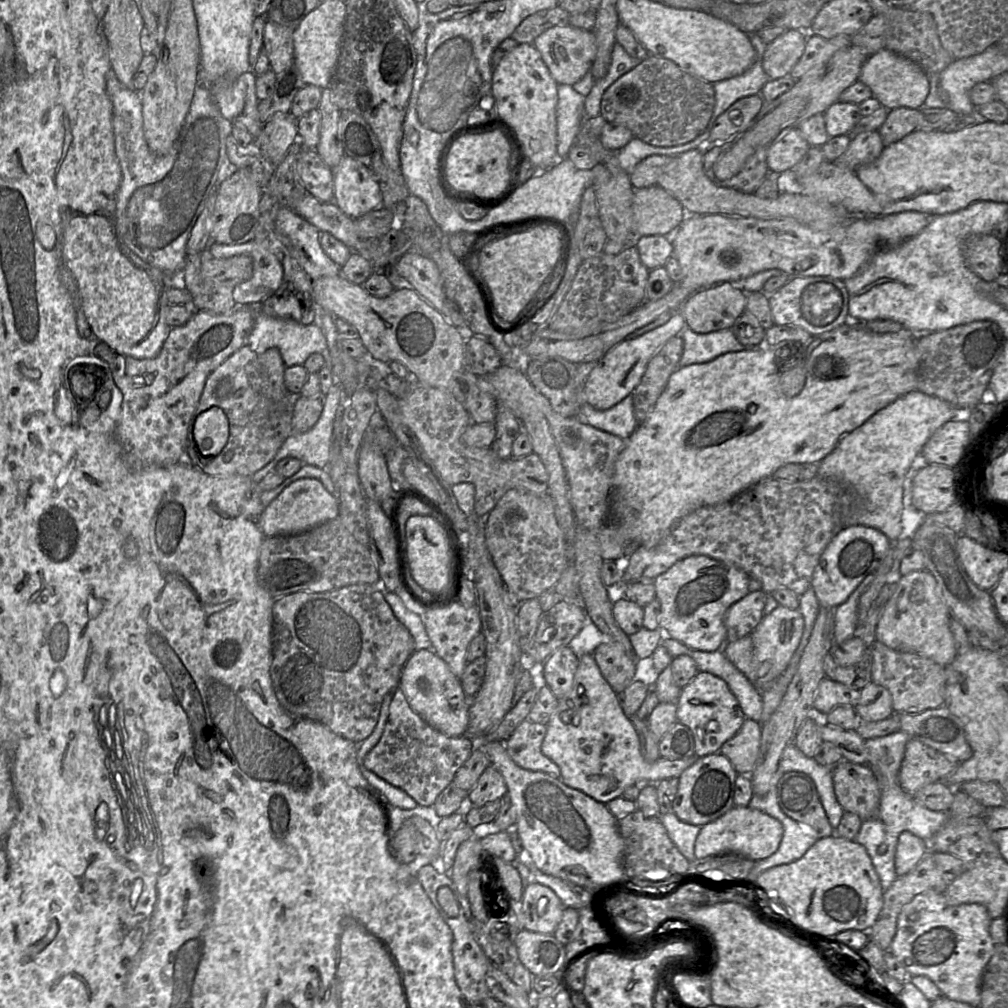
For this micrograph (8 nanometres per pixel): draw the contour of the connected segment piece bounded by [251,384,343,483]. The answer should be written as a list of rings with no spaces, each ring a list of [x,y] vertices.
[[[333,384],[328,393],[323,397],[323,409],[316,424],[308,431],[301,434],[291,434],[277,451],[275,457],[263,468],[255,472],[251,478],[255,483],[259,483],[268,473],[270,473],[276,465],[286,457],[294,457],[303,462],[316,466],[318,468],[327,468],[331,461],[331,450],[333,447],[333,429],[334,420],[339,411],[343,407],[343,391],[339,384]]]

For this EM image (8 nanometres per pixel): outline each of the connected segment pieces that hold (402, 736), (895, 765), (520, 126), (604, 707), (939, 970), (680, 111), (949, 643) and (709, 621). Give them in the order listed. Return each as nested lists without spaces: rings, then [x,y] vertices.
[[[397,688],[382,736],[364,757],[364,766],[392,786],[405,791],[417,805],[432,807],[438,795],[471,756],[477,742],[467,735],[449,737],[429,726],[410,708],[403,692]]]
[[[899,730],[883,737],[867,739],[864,742],[869,754],[867,765],[871,768],[878,781],[881,798],[877,815],[862,821],[861,828],[854,841],[866,848],[879,877],[883,894],[897,877],[895,872],[895,850],[900,834],[908,831],[928,842],[949,819],[948,812],[934,811],[922,806],[899,785],[899,769],[906,744],[910,739],[909,734]]]
[[[518,44],[493,69],[492,94],[497,116],[516,136],[524,160],[529,158],[538,171],[548,170],[560,160],[557,152],[557,88],[558,83],[533,44]]]
[[[584,654],[579,658],[573,687],[567,695],[559,698],[558,706],[546,727],[547,731],[541,751],[543,755],[558,765],[562,782],[603,804],[608,804],[613,799],[621,797],[630,786],[656,784],[663,779],[678,778],[699,758],[693,756],[686,759],[669,760],[659,757],[654,762],[646,761],[641,753],[640,740],[631,718],[624,714],[618,694],[602,676],[591,654]]]
[[[922,892],[916,895],[909,903],[903,906],[898,919],[897,919],[897,929],[896,934],[889,946],[889,949],[885,952],[890,952],[904,967],[908,973],[908,980],[913,976],[926,976],[938,987],[942,992],[942,996],[945,996],[951,1000],[958,1002],[963,1002],[974,1007],[980,1006],[981,1001],[981,979],[986,965],[988,964],[990,958],[994,953],[994,942],[990,936],[989,927],[991,918],[989,916],[988,910],[985,906],[978,903],[968,903],[960,905],[949,905],[945,899],[944,894],[938,894],[935,892]]]
[[[648,54],[604,92],[600,115],[609,123],[626,126],[634,137],[645,143],[671,147],[699,136],[708,126],[714,106],[711,83],[690,75],[671,60]]]
[[[925,569],[912,571],[902,576],[897,583],[895,592],[886,603],[879,618],[875,638],[891,649],[913,653],[946,667],[958,655],[957,646],[949,626],[950,617],[950,611],[942,597],[935,577]]]
[[[694,555],[677,561],[654,580],[656,598],[661,604],[659,628],[666,637],[689,648],[717,651],[727,643],[724,623],[728,609],[745,597],[750,576],[742,569],[705,555]]]

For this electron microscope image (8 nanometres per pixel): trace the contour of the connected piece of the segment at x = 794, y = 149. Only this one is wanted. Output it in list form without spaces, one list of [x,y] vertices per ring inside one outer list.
[[[798,128],[783,131],[768,147],[766,162],[769,174],[792,170],[810,148]]]

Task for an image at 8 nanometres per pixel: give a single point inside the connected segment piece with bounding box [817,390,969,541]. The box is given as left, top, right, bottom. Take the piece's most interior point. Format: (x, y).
(873, 460)

